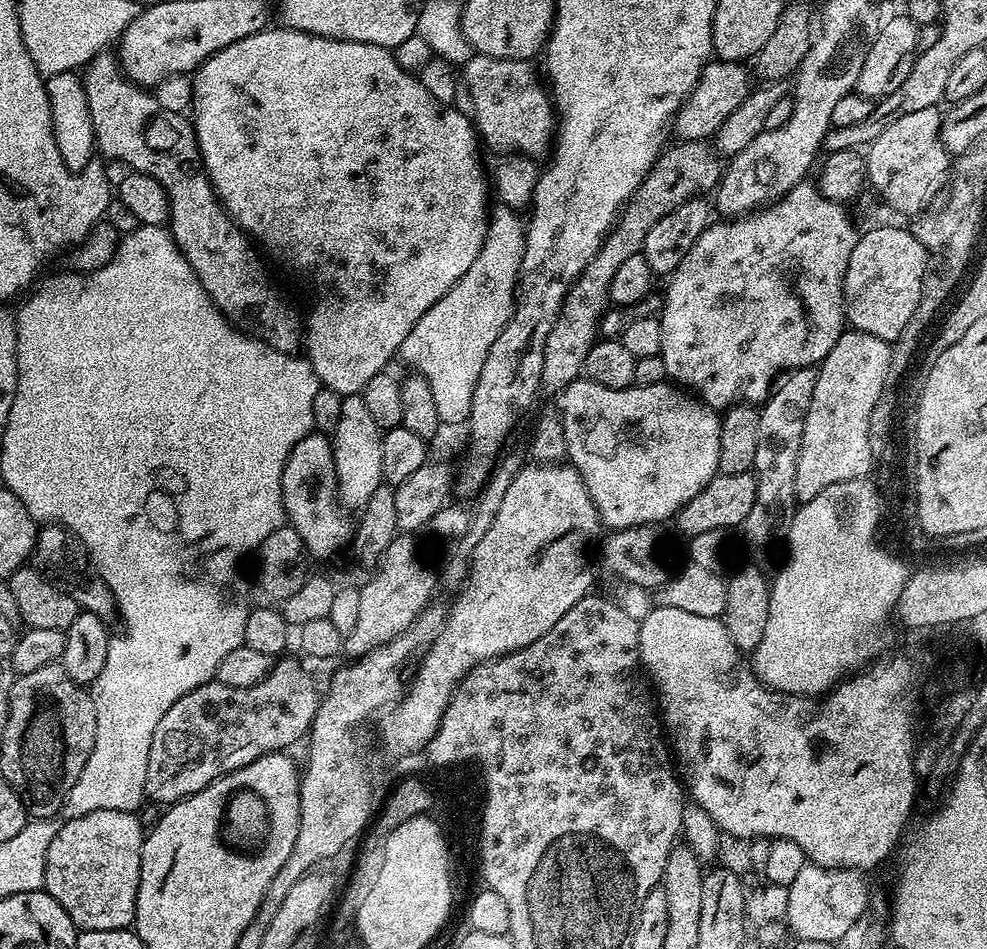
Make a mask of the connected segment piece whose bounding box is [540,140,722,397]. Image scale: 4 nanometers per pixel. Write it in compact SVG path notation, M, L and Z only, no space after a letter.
M685 140L676 142L673 148L672 145L665 147L660 157L653 162L642 186L628 201L620 219L602 242L598 254L573 282L572 289L566 294L562 310L554 322L554 330L546 334L546 350L542 358L540 379L540 391L545 397L555 397L563 392L571 380L577 379L583 373L586 354L590 354L592 345L598 339L600 318L610 308L610 278L614 278L618 266L622 266L626 258L641 255L646 234L650 234L650 229L654 222L658 222L658 218L666 218L666 214L670 214L670 210L678 210L682 202L703 197L715 189L722 175L722 160L720 164L719 159L721 160L721 157L714 151L711 143Z

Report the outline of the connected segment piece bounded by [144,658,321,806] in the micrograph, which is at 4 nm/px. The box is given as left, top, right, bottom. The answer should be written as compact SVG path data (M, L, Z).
M288 659L273 663L270 674L252 688L227 688L209 682L178 698L154 730L145 797L163 806L174 805L258 758L291 749L295 740L303 741L309 735L321 697L318 692L316 696L307 670L298 661Z

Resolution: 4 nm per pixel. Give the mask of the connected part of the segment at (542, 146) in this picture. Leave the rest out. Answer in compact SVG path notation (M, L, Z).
M473 54L462 65L462 84L470 90L474 127L479 139L499 154L547 157L554 147L558 131L556 109L541 73L532 66L527 60L499 60L479 54Z

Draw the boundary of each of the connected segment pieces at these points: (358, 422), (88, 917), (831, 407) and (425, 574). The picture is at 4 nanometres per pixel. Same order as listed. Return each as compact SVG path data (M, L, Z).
M363 395L345 396L339 401L340 413L336 416L336 429L330 432L336 483L340 489L340 503L345 509L363 509L370 502L374 490L384 480L382 470L382 442L384 437L378 422L370 415Z
M94 810L90 814L73 816L65 819L56 829L54 838L50 842L50 850L46 850L46 874L44 875L43 891L48 892L70 914L77 929L93 932L94 930L118 930L119 928L131 929L136 919L136 895L140 885L140 859L142 858L142 846L146 835L145 825L140 825L139 815L136 812L123 812L122 810Z
M844 330L837 340L837 344L824 360L818 365L820 377L814 386L814 402L810 402L810 410L806 414L806 430L802 430L802 446L798 454L798 474L794 478L794 490L796 491L796 499L800 504L810 502L810 498L822 494L822 490L826 486L834 486L834 482L846 482L847 480L859 480L864 478L864 468L868 468L868 412L872 408L872 400L876 400L876 396L880 392L880 380L884 380L884 372L892 365L893 345L889 341L882 338L874 338L874 334L866 334L865 332L857 332L855 330Z
M413 533L398 534L383 552L374 575L359 589L357 624L343 639L343 653L349 659L366 655L380 645L388 644L419 619L422 609L429 607L434 588L438 586L435 567L418 556L418 539Z

